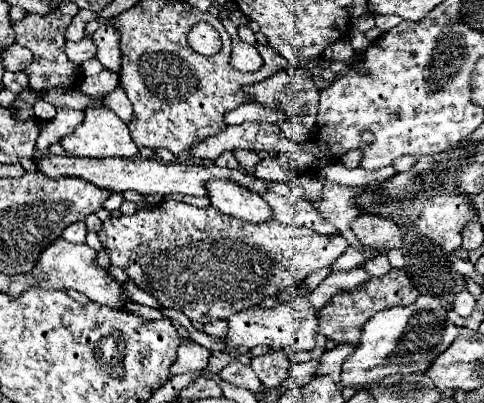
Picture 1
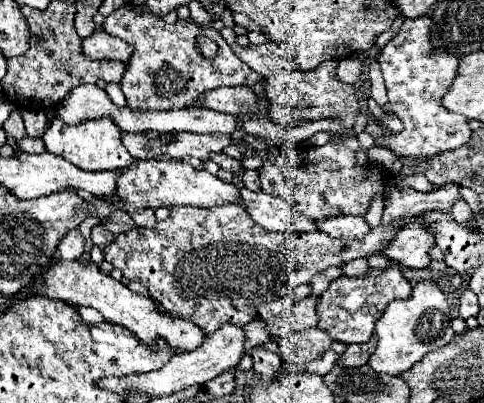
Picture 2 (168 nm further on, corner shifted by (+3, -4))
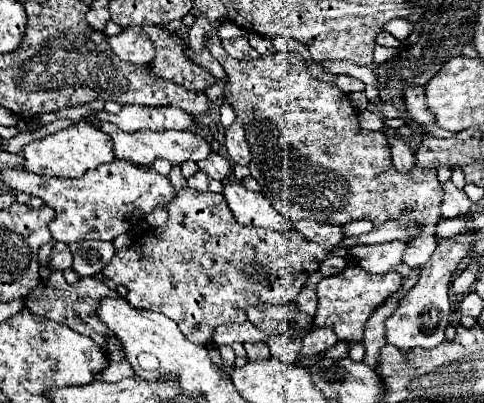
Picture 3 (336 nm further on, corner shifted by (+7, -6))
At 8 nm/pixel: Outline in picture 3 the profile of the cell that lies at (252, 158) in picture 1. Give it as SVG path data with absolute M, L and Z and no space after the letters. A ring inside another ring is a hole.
M211 154L207 160L201 160L197 166L199 166L199 170L203 170L209 178L219 180L219 182L225 182L227 176L231 174L229 162L227 162L223 156L219 156L219 154Z

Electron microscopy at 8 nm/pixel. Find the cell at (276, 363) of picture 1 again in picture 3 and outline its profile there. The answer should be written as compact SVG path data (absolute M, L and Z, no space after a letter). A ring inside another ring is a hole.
M247 342L243 344L245 350L247 350L247 358L249 360L261 360L261 358L271 358L269 354L269 348L265 342Z

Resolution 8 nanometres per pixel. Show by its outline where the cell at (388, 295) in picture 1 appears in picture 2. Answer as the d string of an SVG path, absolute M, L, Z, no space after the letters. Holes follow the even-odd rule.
M393 264L387 270L367 270L363 278L339 276L329 284L329 288L321 294L317 304L319 330L329 332L329 336L343 344L363 344L373 336L375 322L381 318L381 312L387 308L391 300L405 300L411 296L411 284L401 274L401 268Z

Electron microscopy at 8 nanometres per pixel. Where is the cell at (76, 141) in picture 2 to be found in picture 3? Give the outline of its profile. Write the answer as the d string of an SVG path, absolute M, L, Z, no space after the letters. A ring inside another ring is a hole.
M81 122L61 132L49 134L41 140L29 142L23 148L23 156L25 156L27 172L45 174L45 176L61 176L61 178L81 178L85 172L95 170L101 164L115 160L111 138L107 138L107 134L101 134L101 130L97 130L93 122Z

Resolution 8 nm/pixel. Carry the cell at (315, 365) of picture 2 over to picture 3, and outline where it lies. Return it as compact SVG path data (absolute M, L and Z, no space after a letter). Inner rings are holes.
M337 342L331 350L325 352L327 358L347 358L349 356L349 342Z

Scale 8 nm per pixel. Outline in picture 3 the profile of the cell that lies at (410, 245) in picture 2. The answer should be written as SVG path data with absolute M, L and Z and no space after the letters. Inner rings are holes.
M387 242L387 244L355 244L349 246L347 256L361 268L371 274L385 274L395 270L401 264L401 256L405 252L405 242Z

